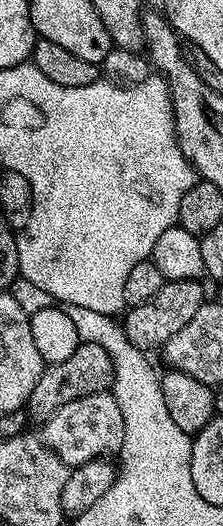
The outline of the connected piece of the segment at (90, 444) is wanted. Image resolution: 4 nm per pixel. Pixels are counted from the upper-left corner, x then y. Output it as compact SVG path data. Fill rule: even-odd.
M96 392L87 398L67 402L67 406L59 406L59 410L55 410L55 414L44 421L43 428L45 445L66 466L80 466L98 458L108 457L108 452L116 453L120 449L125 437L123 410L109 392Z

